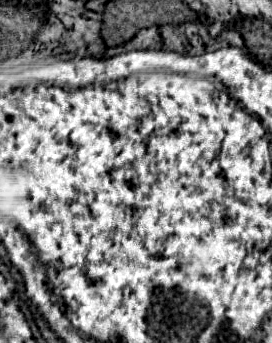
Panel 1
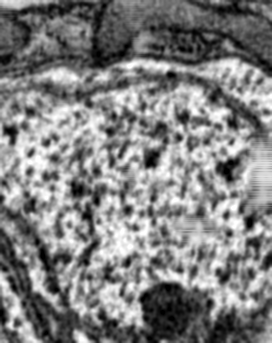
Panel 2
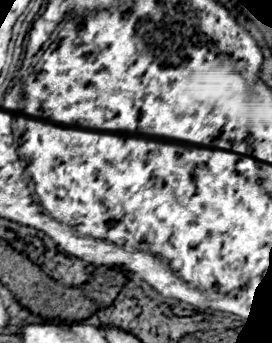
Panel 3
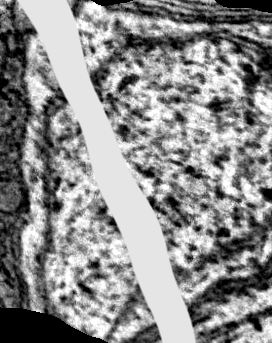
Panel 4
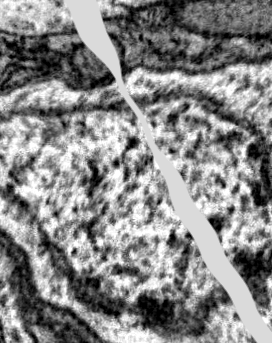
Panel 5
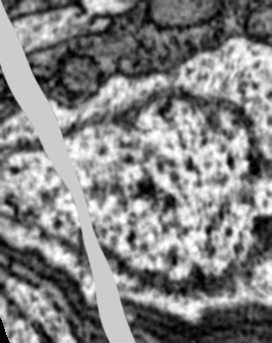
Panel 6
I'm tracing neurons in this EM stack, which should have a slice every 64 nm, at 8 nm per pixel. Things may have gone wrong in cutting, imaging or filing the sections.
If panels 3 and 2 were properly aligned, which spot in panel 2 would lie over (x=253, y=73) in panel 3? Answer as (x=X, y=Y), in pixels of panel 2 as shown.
(x=83, y=320)

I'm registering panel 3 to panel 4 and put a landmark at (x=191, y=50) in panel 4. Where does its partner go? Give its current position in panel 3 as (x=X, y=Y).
(x=40, y=98)

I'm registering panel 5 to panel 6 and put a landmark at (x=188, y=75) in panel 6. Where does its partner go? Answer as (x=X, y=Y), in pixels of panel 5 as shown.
(x=215, y=89)

